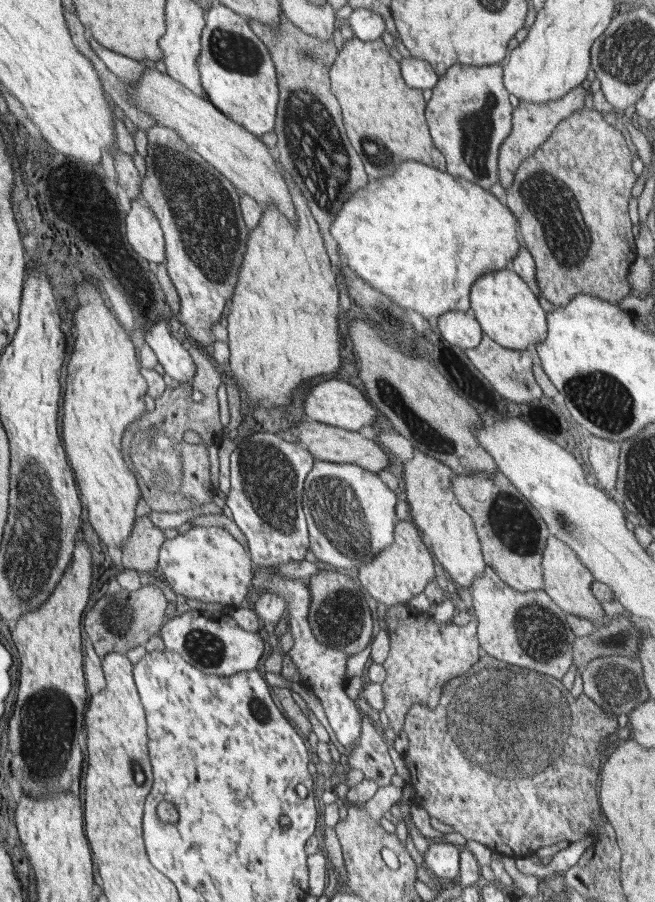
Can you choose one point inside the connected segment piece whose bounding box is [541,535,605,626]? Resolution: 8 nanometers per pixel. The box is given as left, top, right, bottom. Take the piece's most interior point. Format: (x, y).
(567, 580)

